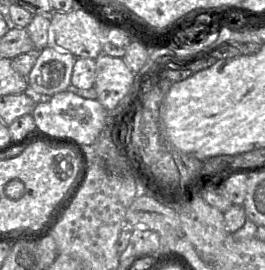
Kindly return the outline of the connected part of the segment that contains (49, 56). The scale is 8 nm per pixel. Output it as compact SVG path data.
M54 45L36 53L36 62L27 76L29 91L38 98L50 98L71 88L77 58Z

